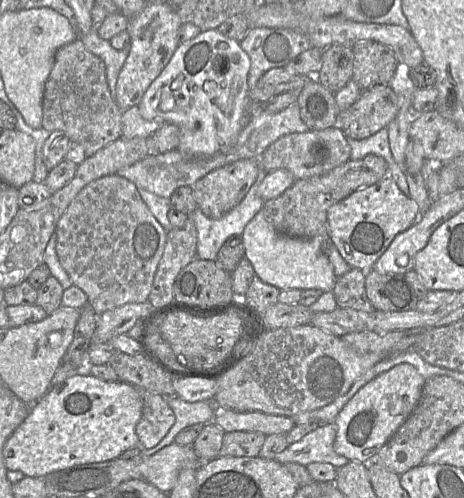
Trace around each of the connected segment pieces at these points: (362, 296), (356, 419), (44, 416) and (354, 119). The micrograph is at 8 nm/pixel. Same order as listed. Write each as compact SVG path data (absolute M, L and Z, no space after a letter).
M357 268L337 277L332 293L338 307L364 312L374 311L365 289L366 273Z
M403 363L362 386L335 419L334 450L350 461L368 464L418 405L426 379L411 364Z
M74 375L59 385L50 386L50 389L46 392L46 394L44 394L37 402L27 402L26 404L30 406L28 416L8 438L3 448L3 461L7 470L22 472L26 477L44 478L47 474L76 465L105 462L118 458L124 451L134 447L139 448L140 451L145 449L140 445L139 438L136 434L136 426L142 417L142 396L136 387L128 383L121 381L103 381L91 375Z
M374 85L362 90L357 101L339 111L338 127L346 137L362 140L387 128L398 111L397 95L387 85Z

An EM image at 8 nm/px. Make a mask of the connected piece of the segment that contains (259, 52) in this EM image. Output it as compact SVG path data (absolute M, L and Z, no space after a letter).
M267 27L250 28L239 44L251 61L248 77L249 96L265 72L285 67L312 47L309 39L300 32Z

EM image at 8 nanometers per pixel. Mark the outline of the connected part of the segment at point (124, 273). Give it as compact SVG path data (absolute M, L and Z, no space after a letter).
M117 174L96 179L82 188L70 202L56 226L56 253L72 283L88 297L97 315L131 303L148 301L154 276L163 255L167 231L142 200L137 186Z

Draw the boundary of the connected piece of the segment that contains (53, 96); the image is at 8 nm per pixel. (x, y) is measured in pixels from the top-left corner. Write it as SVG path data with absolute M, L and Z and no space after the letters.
M81 39L60 47L44 88L42 127L62 131L70 141L81 144L86 157L122 136L122 110L112 99L104 62L88 51Z

